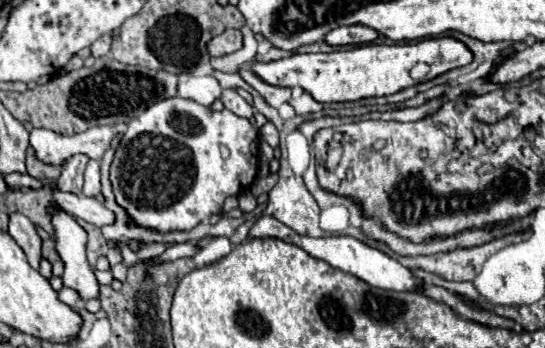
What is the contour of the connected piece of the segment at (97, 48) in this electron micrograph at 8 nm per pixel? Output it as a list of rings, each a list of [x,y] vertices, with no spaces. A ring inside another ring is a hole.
[[[104,35],[104,37],[100,37],[98,41],[94,41],[92,43],[92,57],[102,57],[102,55],[106,55],[108,51],[110,51],[110,43],[112,43],[112,37],[110,35]]]

